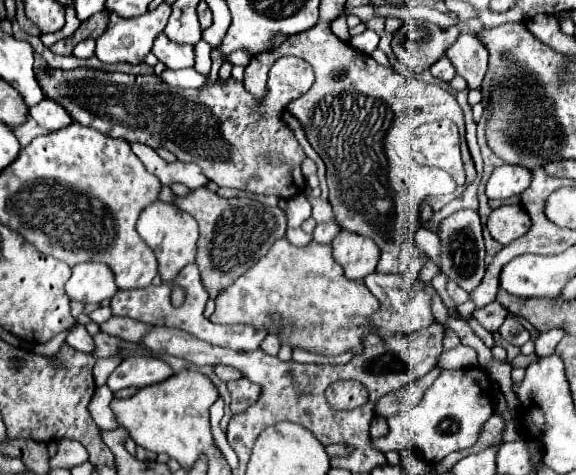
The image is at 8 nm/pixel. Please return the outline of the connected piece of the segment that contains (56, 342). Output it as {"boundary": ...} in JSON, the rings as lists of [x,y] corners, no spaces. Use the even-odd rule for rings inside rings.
{"boundary":[[[68,330],[57,334],[53,337],[49,342],[43,344],[38,344],[31,349],[31,352],[35,354],[42,354],[46,356],[51,356],[57,353],[60,349],[60,346],[64,343],[66,336],[68,334]]]}

